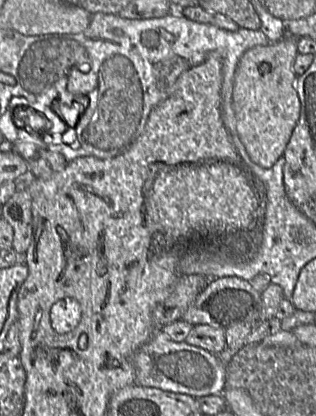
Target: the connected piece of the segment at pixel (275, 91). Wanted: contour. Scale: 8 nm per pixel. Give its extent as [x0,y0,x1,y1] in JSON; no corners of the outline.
[233,35,300,168]

